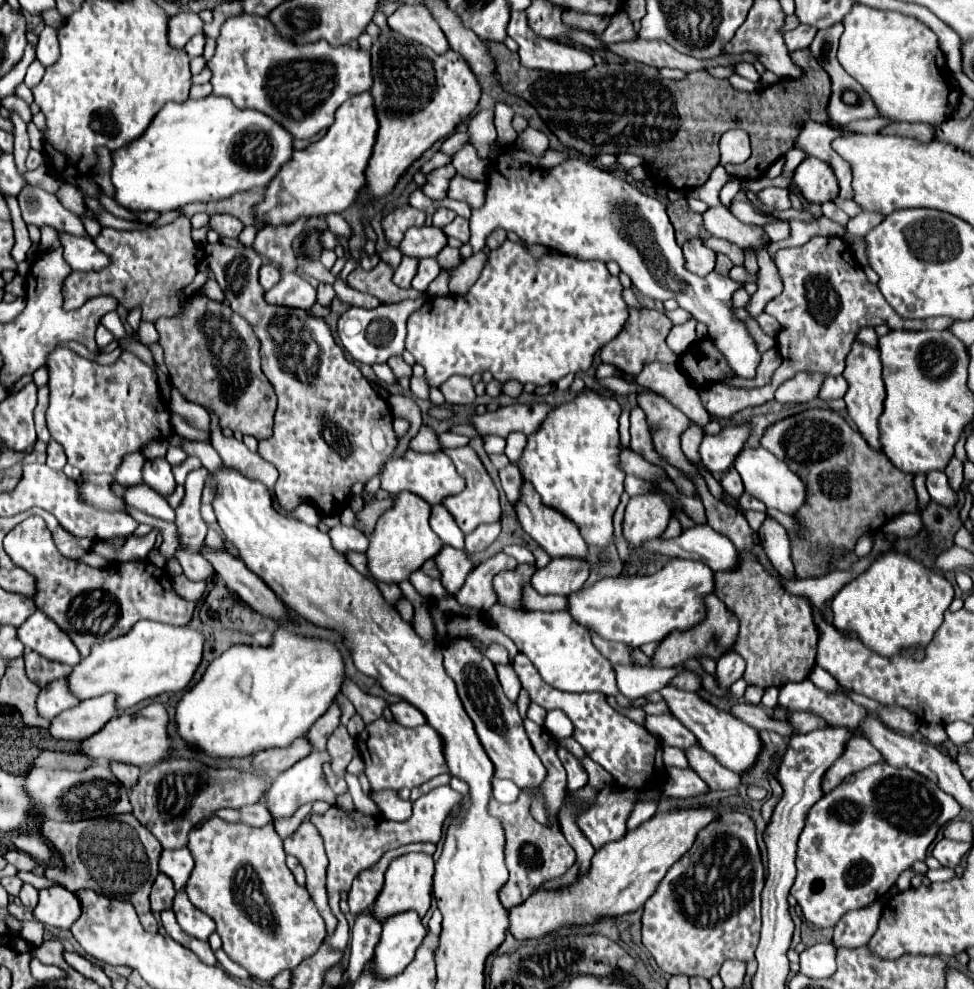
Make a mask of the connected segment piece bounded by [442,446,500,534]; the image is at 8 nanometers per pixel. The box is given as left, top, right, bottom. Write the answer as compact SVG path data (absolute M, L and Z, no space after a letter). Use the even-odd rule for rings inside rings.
M464 446L464 448L454 448L454 450L444 450L444 452L454 460L458 474L466 480L466 488L460 494L454 494L454 496L442 500L442 504L454 516L454 520L458 522L458 526L462 528L462 532L470 534L470 530L476 530L476 526L480 526L480 524L490 524L490 522L500 520L498 490L496 490L492 478L488 476L482 460L474 452L474 448L472 446Z

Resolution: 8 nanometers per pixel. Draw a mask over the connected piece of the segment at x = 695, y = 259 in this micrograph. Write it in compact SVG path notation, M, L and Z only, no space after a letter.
M700 238L690 240L682 246L684 252L684 266L686 270L690 270L696 276L706 276L708 272L714 270L714 260L716 260L716 252L712 252L710 248L706 248L702 244Z

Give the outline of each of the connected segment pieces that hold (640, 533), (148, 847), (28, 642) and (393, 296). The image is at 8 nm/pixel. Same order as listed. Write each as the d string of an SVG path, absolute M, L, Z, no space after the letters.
M644 494L630 498L622 522L624 538L630 544L634 542L636 546L640 546L646 540L662 536L672 512L674 506L670 506L660 494Z
M116 814L116 816L90 818L80 822L44 822L42 836L62 854L62 860L68 866L66 870L46 870L48 880L64 886L70 892L92 888L102 896L128 900L134 904L142 926L148 932L158 932L158 922L152 916L152 912L162 912L172 908L176 892L172 888L170 878L158 874L158 856L162 852L160 842L150 834L150 830L146 830L134 818L134 814Z
M36 610L16 632L26 648L36 650L48 660L68 666L76 666L80 662L80 652L68 638L68 634L60 630L56 622L46 618L46 614L42 614L40 610Z
M380 262L376 268L372 270L364 270L364 268L356 268L346 282L360 290L360 292L368 292L372 296L376 296L382 304L394 304L394 302L402 302L402 300L414 300L424 296L422 292L416 290L402 290L392 282L392 266L386 262Z

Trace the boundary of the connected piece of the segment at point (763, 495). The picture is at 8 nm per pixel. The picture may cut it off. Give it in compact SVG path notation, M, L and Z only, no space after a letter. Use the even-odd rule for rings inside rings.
M744 448L732 462L732 468L738 470L744 490L748 494L752 494L754 498L762 500L768 508L776 508L782 510L784 514L794 516L798 512L798 508L804 504L806 498L806 486L804 482L784 464L780 462L774 454L770 454L764 448Z

